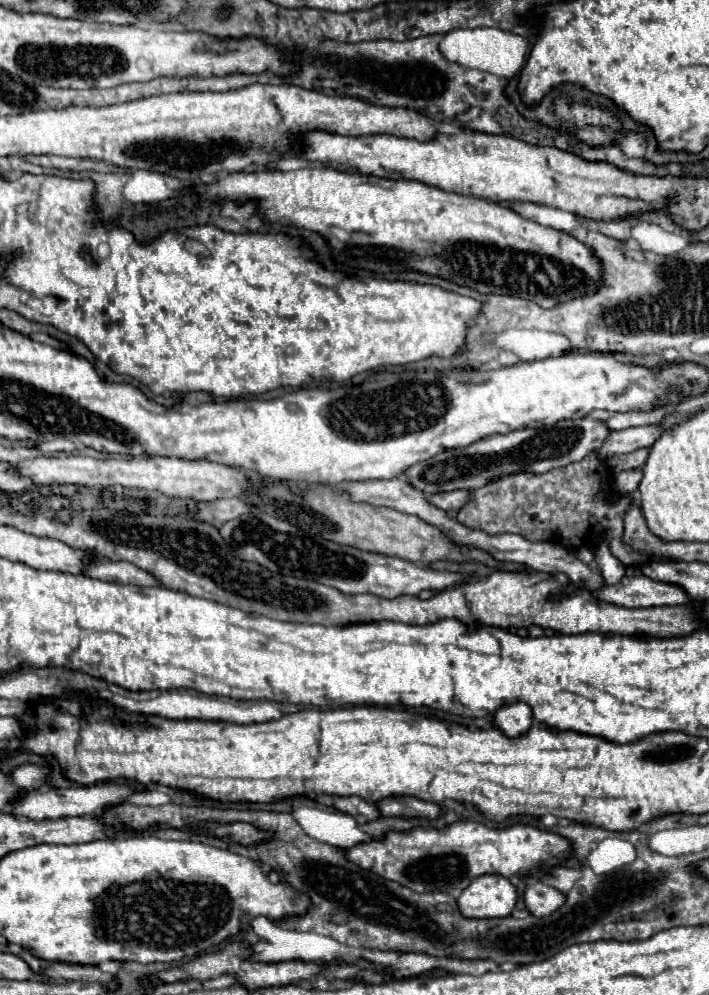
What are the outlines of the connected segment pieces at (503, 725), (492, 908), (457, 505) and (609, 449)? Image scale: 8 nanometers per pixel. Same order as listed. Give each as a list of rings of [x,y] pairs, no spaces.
[[[524,702],[506,704],[494,714],[494,724],[504,730],[504,734],[524,734],[524,730],[532,726],[532,710]]]
[[[486,874],[476,878],[458,898],[460,912],[466,918],[510,916],[516,902],[516,886],[502,874]]]
[[[454,490],[454,492],[442,492],[442,494],[434,494],[430,496],[434,506],[440,506],[442,510],[460,510],[464,504],[470,502],[470,492],[466,490]]]
[[[638,426],[638,428],[612,432],[596,450],[596,454],[600,460],[606,460],[608,456],[614,456],[614,454],[628,454],[638,448],[650,448],[660,434],[662,430],[658,426]]]

